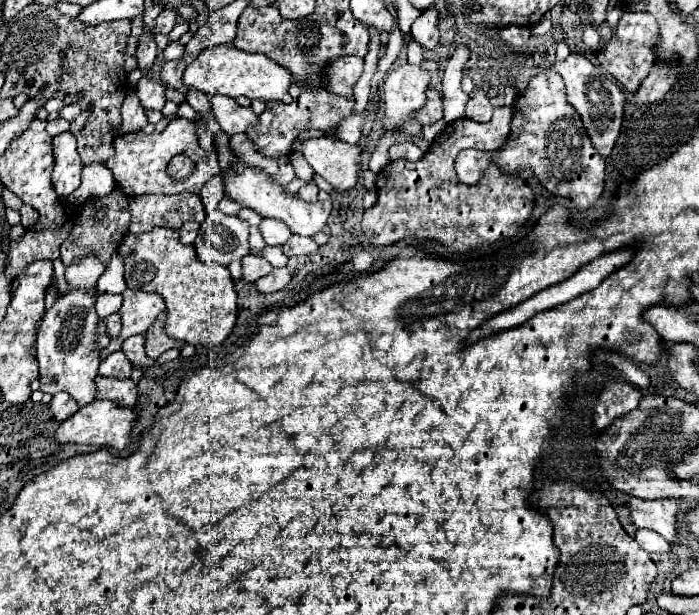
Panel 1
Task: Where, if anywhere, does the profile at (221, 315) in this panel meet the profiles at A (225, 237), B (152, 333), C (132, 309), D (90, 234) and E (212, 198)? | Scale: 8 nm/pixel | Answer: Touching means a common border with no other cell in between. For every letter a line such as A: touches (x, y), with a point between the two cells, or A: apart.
A: touches (204, 261)
B: touches (166, 331)
C: touches (150, 291)
D: touches (122, 239)
E: apart

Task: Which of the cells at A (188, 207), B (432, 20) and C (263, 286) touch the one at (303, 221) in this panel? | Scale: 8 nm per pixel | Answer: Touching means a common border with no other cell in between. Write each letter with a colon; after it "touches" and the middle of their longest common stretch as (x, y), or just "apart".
A: apart
B: apart
C: apart

